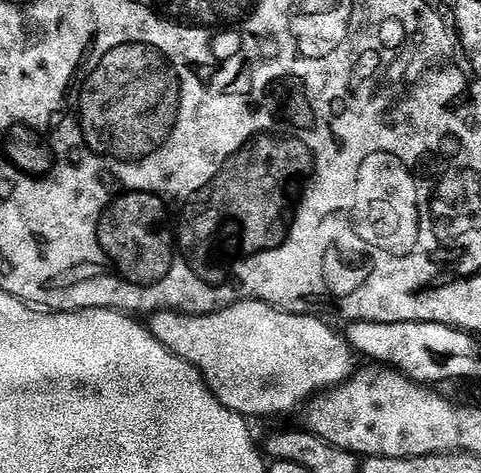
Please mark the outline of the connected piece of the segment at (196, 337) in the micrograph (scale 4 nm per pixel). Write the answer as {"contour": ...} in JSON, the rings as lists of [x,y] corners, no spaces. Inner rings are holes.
{"contour":[[[249,299],[213,315],[160,311],[151,316],[150,330],[167,351],[200,370],[223,407],[253,417],[288,415],[299,403],[307,404],[317,393],[336,389],[353,377],[354,352],[347,338],[323,322],[327,323],[315,315],[289,315]]]}

